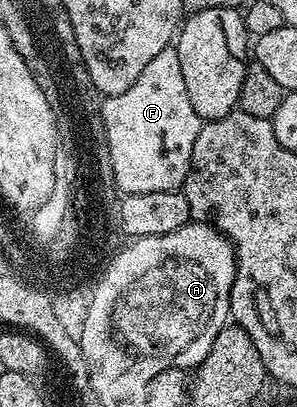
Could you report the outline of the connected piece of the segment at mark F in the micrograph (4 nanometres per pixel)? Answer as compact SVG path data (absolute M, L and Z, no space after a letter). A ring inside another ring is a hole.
M178 49L162 50L153 60L149 60L149 64L145 64L145 72L141 72L141 76L137 76L135 83L125 88L125 92L104 97L101 103L116 187L120 191L123 189L124 195L179 190L191 167L193 140L197 140L197 132L202 128L204 119L199 118L197 112L193 112L193 104L189 104Z

